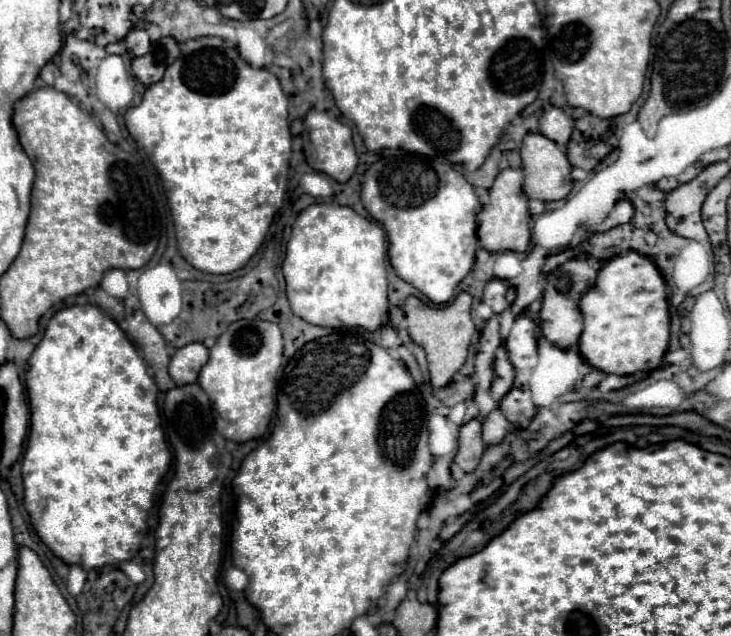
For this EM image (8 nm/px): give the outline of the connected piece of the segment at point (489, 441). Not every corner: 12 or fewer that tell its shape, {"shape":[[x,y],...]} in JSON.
{"shape":[[499,409],[483,421],[483,441],[487,447],[499,445],[511,423]]}

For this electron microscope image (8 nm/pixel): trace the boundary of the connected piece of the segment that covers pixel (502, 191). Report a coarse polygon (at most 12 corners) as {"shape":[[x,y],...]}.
{"shape":[[501,171],[477,215],[479,245],[525,253],[523,171]]}

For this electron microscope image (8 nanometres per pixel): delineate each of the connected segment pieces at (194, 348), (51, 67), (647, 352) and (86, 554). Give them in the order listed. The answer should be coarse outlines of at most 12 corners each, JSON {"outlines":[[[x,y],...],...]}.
{"outlines":[[[203,343],[175,351],[169,375],[177,387],[197,383],[209,357]],[[47,63],[41,71],[45,85],[55,85],[59,69],[55,63]],[[637,253],[581,297],[579,351],[603,373],[661,367],[665,279]],[[99,307],[29,359],[23,503],[85,571],[129,561],[171,461]]]}

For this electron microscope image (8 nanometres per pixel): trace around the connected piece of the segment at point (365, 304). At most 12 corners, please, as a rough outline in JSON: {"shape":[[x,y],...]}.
{"shape":[[309,205],[283,275],[291,311],[375,331],[387,239],[351,207]]}

